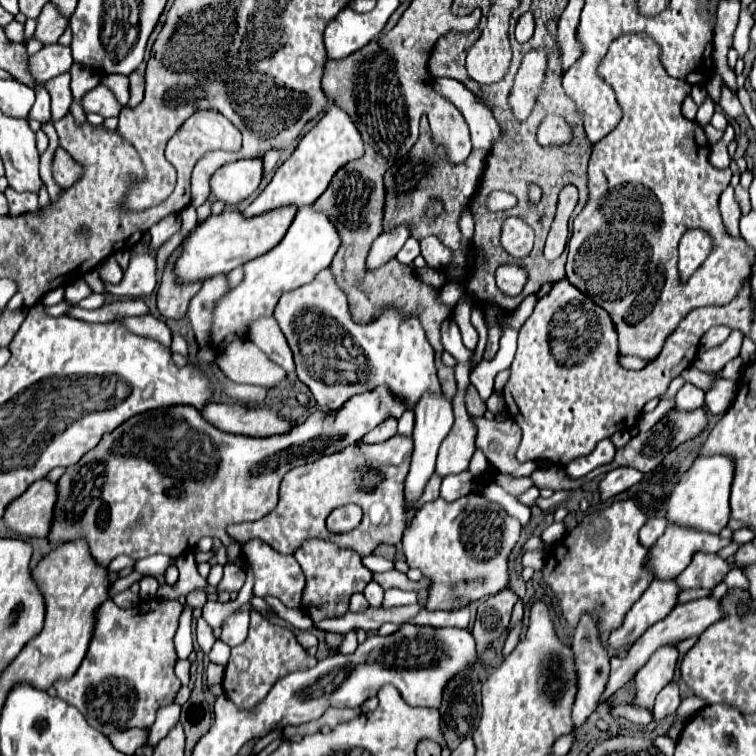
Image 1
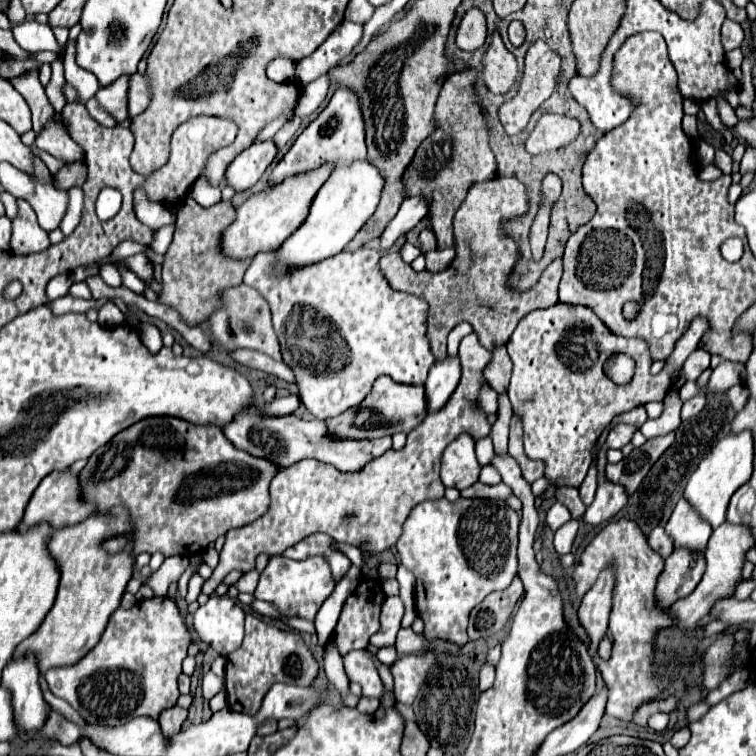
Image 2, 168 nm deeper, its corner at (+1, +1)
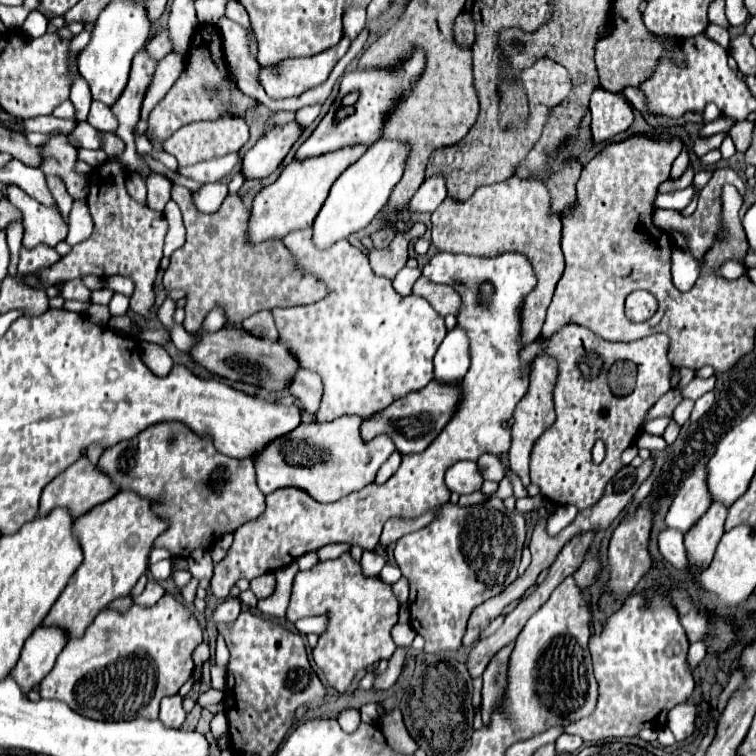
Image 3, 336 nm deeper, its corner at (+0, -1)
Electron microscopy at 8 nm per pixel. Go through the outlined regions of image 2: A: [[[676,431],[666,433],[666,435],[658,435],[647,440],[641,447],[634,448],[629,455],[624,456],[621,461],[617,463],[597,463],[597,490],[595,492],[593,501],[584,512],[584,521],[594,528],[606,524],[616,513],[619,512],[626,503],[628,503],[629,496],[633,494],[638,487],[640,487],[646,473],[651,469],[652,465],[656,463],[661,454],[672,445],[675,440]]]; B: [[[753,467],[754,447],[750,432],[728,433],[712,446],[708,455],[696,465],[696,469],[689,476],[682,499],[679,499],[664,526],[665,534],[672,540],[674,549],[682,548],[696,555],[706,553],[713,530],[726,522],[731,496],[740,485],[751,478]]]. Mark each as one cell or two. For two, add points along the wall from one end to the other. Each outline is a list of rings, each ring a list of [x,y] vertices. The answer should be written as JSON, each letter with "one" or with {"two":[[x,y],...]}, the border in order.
{"A":{"two":[[604,464],[605,475],[610,480],[621,484],[629,495]]},"B":{"two":[[683,497],[697,513],[713,529]]}}

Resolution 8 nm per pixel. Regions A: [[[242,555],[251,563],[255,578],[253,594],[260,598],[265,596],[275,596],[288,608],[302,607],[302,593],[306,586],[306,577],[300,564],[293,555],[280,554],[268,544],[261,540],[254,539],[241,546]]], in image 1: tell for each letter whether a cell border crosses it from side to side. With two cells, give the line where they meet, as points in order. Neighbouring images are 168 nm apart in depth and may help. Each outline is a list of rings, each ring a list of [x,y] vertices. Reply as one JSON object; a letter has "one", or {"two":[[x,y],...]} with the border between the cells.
{"A":"one"}

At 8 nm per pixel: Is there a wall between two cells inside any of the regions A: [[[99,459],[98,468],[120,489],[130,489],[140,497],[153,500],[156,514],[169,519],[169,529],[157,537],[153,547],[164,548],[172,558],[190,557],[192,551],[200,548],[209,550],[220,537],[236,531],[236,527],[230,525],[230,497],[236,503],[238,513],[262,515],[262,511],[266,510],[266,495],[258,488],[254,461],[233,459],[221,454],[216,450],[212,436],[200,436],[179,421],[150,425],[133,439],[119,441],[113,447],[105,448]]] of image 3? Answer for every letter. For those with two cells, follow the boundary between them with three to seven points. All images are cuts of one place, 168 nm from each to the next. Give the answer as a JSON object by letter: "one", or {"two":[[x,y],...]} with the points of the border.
{"A":"one"}

